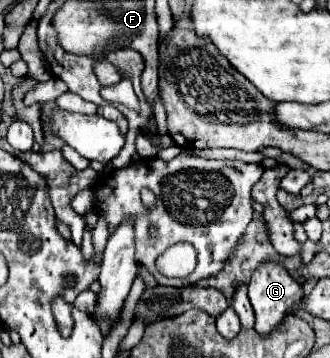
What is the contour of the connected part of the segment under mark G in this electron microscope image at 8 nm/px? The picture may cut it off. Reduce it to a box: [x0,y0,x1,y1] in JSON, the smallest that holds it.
[248,264,304,336]

